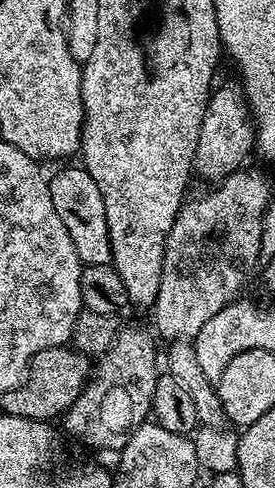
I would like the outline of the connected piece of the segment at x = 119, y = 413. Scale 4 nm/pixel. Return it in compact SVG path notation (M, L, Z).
M141 326L134 330L122 329L114 346L100 355L98 362L101 363L98 366L96 363L79 400L75 400L75 404L71 404L71 408L63 415L67 433L101 450L120 452L129 443L129 435L135 427L152 415L155 388L159 381L158 339L154 331L149 330Z

